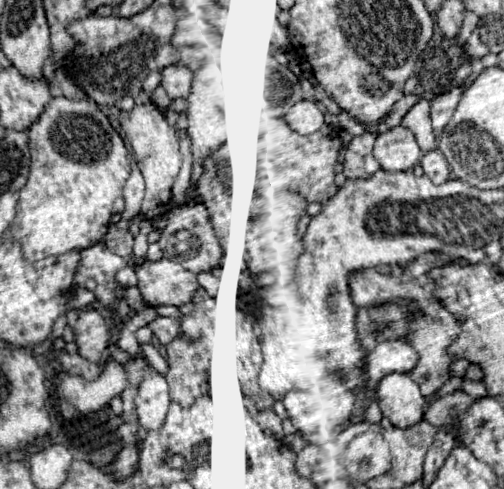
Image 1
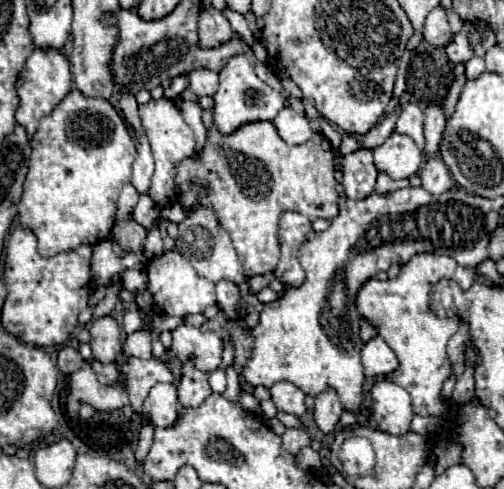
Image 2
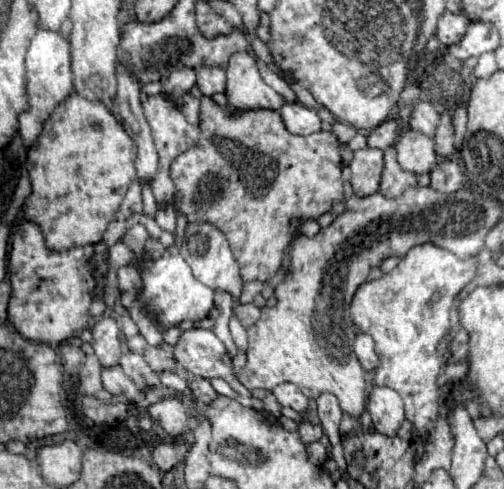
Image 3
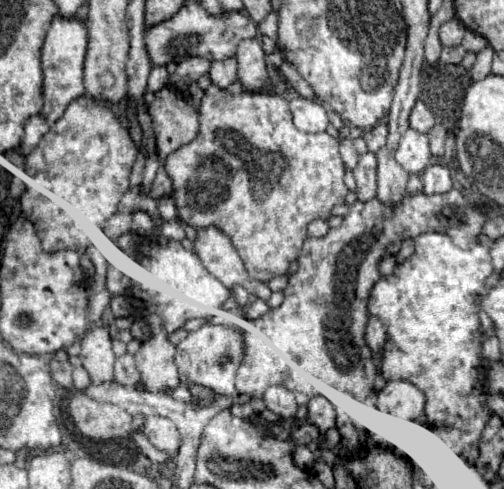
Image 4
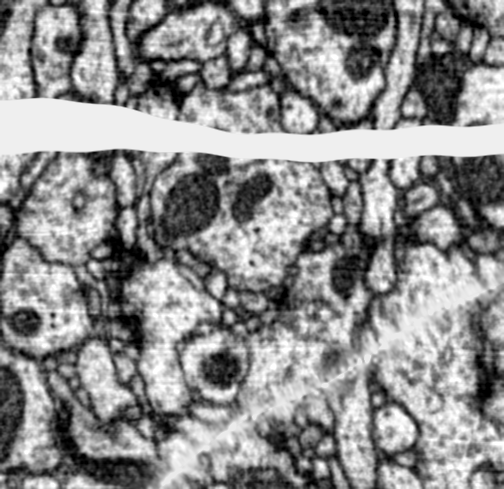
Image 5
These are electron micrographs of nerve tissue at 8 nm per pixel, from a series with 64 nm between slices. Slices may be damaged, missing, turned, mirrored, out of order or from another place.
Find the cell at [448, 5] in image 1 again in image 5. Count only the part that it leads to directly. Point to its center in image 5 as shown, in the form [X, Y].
[448, 24]

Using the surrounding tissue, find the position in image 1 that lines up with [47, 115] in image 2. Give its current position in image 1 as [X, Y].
[39, 126]

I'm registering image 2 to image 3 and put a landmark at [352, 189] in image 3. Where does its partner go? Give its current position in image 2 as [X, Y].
[347, 197]

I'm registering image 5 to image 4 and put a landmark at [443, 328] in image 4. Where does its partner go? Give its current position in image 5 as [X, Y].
[438, 349]

